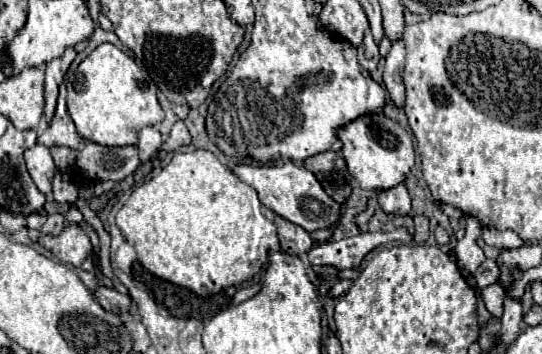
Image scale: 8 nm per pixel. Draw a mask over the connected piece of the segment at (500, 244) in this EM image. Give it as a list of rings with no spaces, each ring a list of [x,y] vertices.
[[[485,227],[481,237],[489,247],[498,249],[512,249],[523,245],[523,241],[517,235],[513,235],[513,231],[497,231],[493,227]]]

